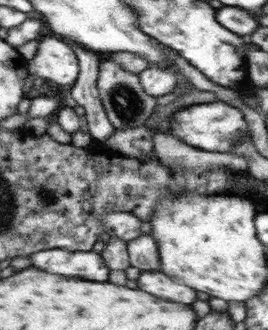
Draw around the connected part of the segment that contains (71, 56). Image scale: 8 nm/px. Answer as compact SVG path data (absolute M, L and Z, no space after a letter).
M42 37L35 56L27 64L29 76L25 80L25 97L37 76L51 80L62 90L63 106L77 105L72 98L72 88L80 78L80 59L72 45L63 38Z

